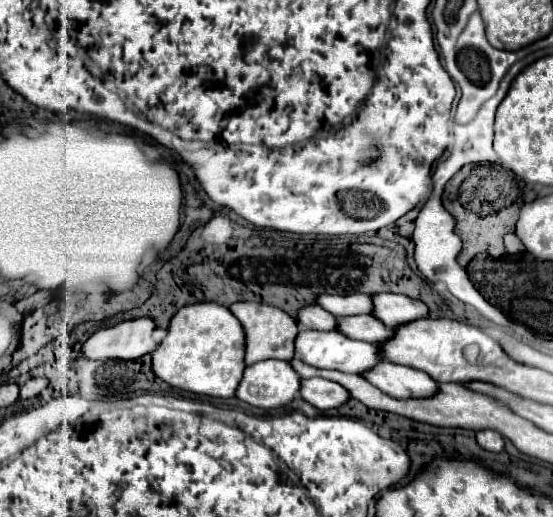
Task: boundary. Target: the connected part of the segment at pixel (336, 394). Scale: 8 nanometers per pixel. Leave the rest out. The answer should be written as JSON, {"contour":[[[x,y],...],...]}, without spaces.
{"contour":[[[310,378],[302,380],[302,398],[310,402],[312,406],[320,410],[332,410],[340,408],[350,400],[350,394],[344,386],[338,386],[338,382],[332,380],[322,380],[322,378]]]}

